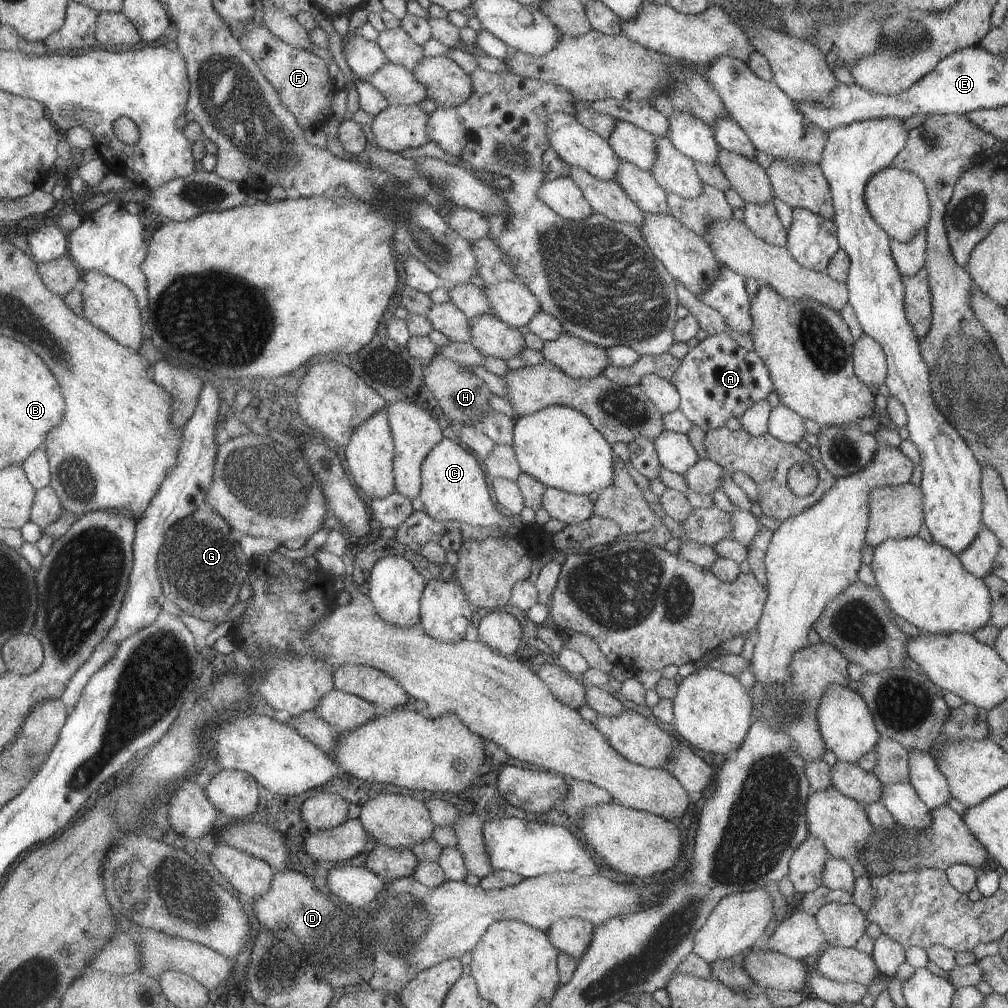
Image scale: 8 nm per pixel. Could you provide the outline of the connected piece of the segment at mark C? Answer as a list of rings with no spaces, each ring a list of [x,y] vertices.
[[[446,437],[429,453],[424,462],[423,488],[420,496],[426,504],[426,511],[438,521],[459,521],[472,526],[490,526],[492,528],[496,526],[507,534],[520,535],[522,530],[513,526],[513,523],[508,526],[507,518],[499,510],[495,510],[491,494],[489,494],[489,486],[485,484],[485,474],[477,459],[474,454],[469,454],[461,444]]]

